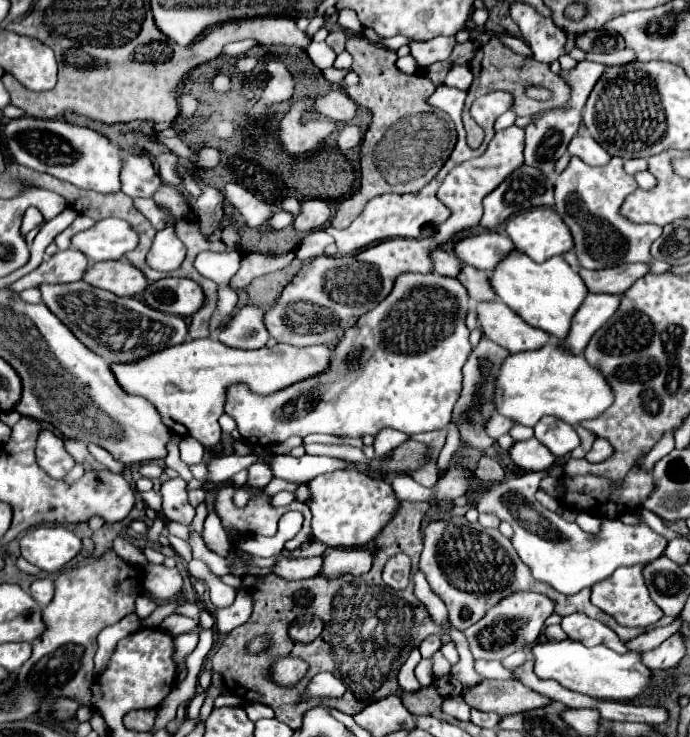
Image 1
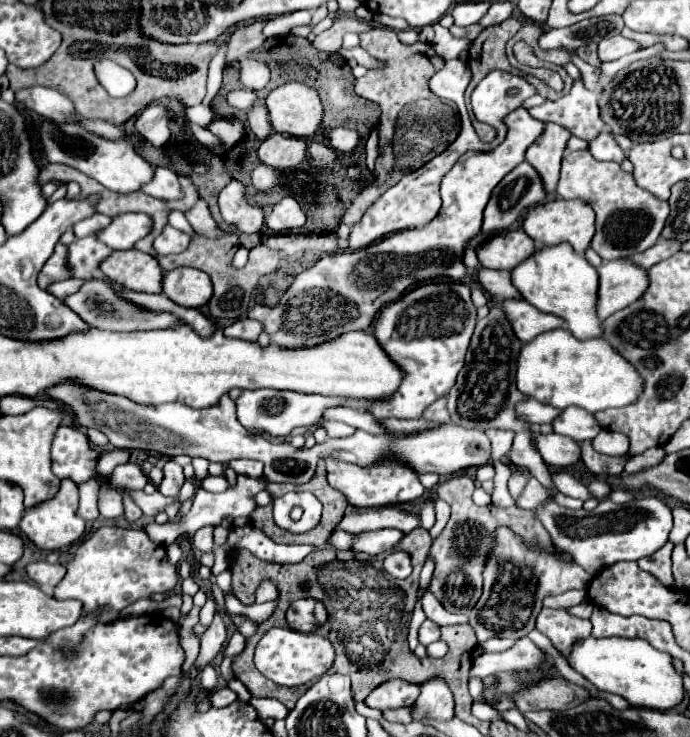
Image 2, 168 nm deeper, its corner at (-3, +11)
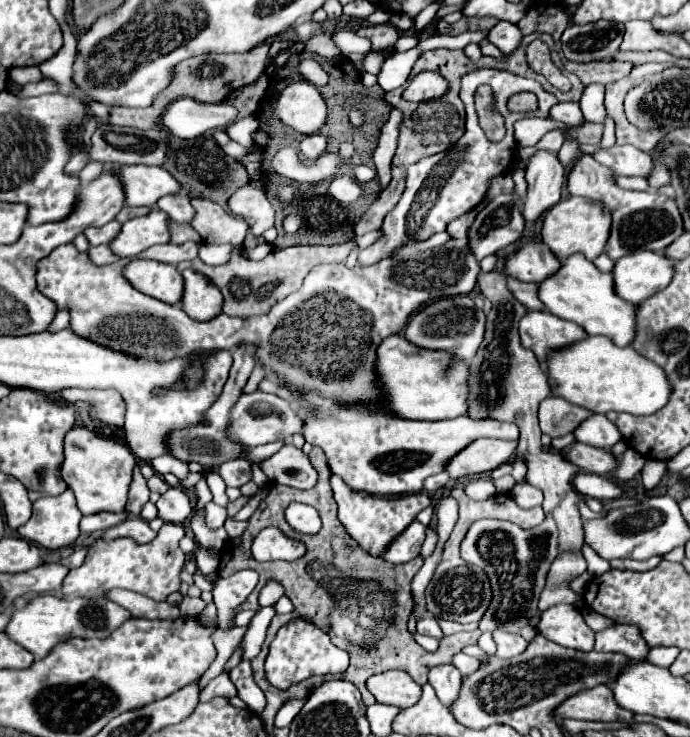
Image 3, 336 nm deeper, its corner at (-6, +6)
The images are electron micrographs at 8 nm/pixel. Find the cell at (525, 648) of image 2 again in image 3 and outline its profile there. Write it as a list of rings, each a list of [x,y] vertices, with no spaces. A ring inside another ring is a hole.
[[[496,631],[494,641],[498,645],[496,657],[500,657],[500,659],[512,659],[528,647],[528,641],[522,635],[512,635],[512,633],[504,633],[504,631]]]

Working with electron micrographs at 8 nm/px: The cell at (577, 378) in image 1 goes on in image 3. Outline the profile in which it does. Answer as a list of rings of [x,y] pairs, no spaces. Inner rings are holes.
[[[586,337],[562,349],[552,349],[546,355],[546,375],[554,397],[564,397],[568,403],[584,407],[592,413],[624,411],[630,415],[652,415],[666,405],[670,395],[670,383],[658,365],[638,355],[632,347],[616,347],[608,337]]]

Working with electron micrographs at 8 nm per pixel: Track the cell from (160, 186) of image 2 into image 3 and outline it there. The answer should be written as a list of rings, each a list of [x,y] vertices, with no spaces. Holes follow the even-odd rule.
[[[174,193],[174,195],[166,195],[156,203],[158,209],[166,211],[170,219],[184,223],[184,221],[192,221],[194,217],[194,207],[190,205],[190,197],[188,193]]]

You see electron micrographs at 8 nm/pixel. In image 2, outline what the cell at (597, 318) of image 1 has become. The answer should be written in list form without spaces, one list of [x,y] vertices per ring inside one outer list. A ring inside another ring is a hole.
[[[631,258],[609,260],[599,266],[599,318],[639,300],[649,286],[647,270],[631,262]]]

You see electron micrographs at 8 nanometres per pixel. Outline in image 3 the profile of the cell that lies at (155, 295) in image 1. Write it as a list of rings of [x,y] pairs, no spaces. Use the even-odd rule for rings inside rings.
[[[184,269],[184,295],[182,309],[196,321],[206,321],[216,317],[222,311],[222,293],[212,281],[194,269]]]

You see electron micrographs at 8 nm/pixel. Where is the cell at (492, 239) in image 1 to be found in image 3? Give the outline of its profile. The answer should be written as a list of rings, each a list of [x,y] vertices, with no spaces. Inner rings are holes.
[[[530,241],[506,257],[504,271],[508,277],[540,283],[550,277],[558,265],[560,261],[554,257],[554,253],[550,253],[550,249],[546,249],[542,241]]]

